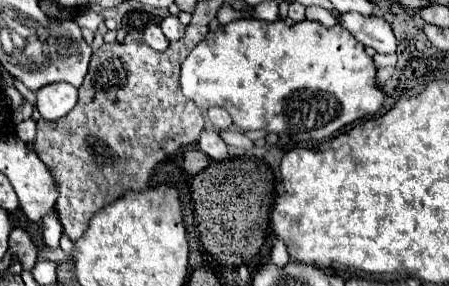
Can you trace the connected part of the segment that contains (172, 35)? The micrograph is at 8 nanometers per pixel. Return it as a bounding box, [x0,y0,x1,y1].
[160,16,184,42]

